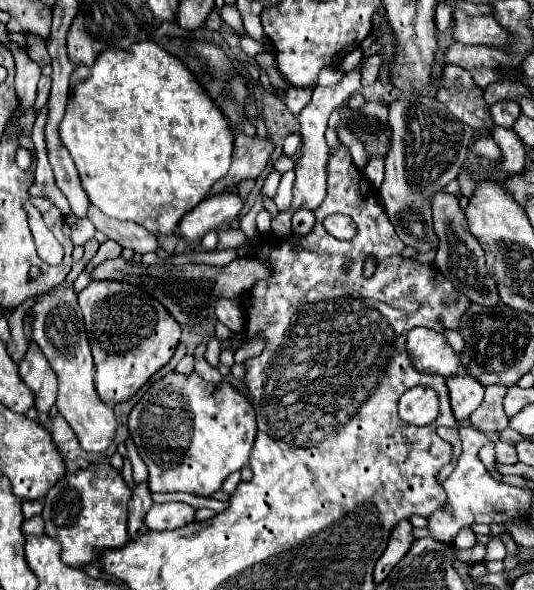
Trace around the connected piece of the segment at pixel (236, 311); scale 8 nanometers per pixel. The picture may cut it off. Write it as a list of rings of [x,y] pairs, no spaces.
[[[218,299],[216,301],[216,317],[232,331],[232,333],[242,333],[244,331],[244,311],[236,301],[230,299]]]

